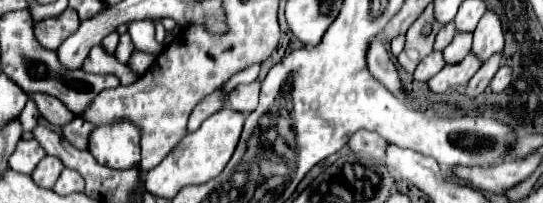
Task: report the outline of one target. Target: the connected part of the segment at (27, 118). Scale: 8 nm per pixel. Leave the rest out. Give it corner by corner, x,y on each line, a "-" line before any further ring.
26,102
26,106
24,106
24,110
22,110
22,128
26,130
26,132
30,132
36,124
38,124
38,120
40,120
40,114
38,114
38,108
34,106
34,102

